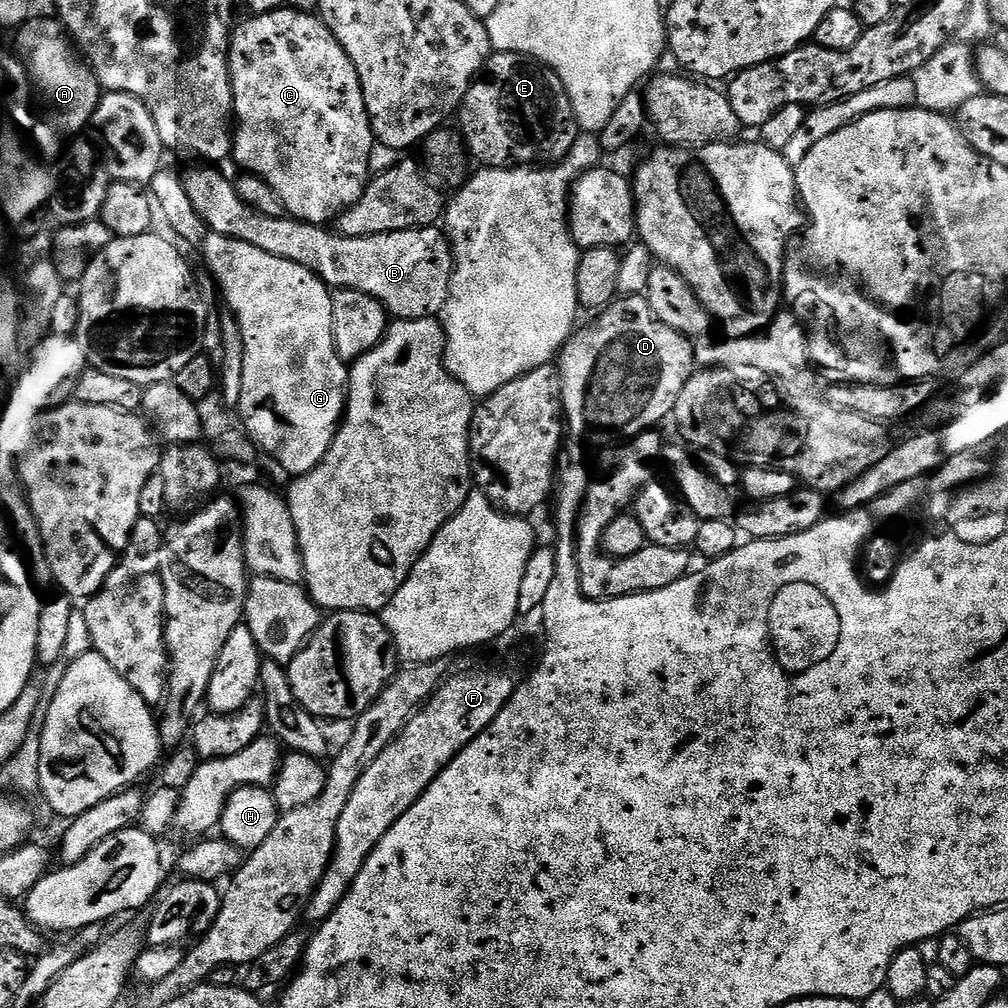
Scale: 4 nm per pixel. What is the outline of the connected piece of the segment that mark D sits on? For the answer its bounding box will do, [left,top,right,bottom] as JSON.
[560,294,694,446]

